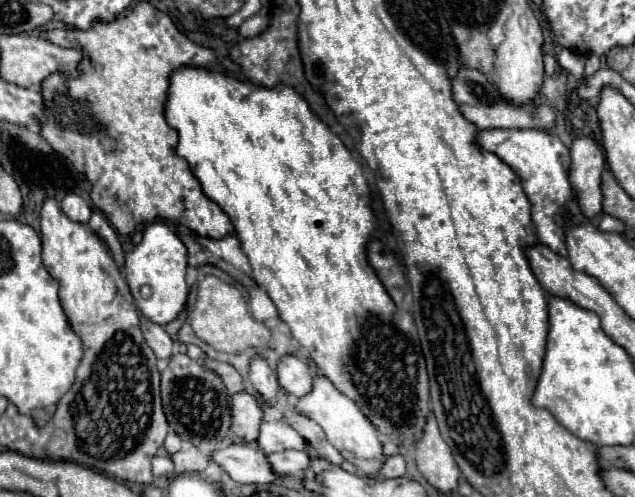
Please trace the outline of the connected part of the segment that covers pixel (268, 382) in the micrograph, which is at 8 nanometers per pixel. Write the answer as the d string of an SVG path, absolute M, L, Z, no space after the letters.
M261 356L251 358L249 380L267 404L275 404L275 394L279 390L279 382L277 382L277 374L271 370L271 366L267 364L265 358L261 358Z

